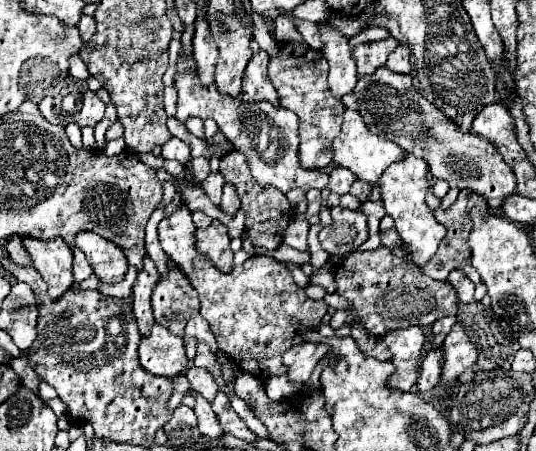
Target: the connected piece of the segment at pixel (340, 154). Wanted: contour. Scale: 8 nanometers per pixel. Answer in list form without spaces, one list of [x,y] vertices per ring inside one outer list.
[[[346,109],[344,113],[344,123],[342,123],[342,131],[340,135],[334,139],[334,163],[348,167],[350,171],[357,174],[356,177],[360,180],[368,182],[372,186],[370,201],[377,202],[380,200],[381,193],[379,188],[379,178],[386,171],[386,167],[390,167],[396,161],[404,159],[404,149],[398,147],[396,143],[370,133],[370,129],[366,127],[364,119],[360,117],[358,111],[350,111]]]

